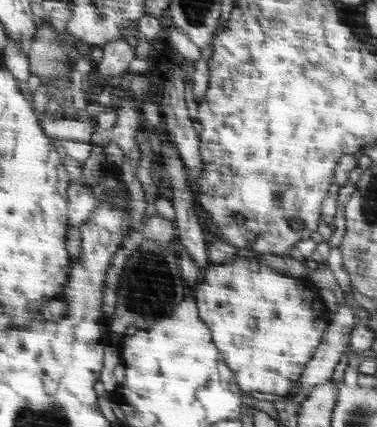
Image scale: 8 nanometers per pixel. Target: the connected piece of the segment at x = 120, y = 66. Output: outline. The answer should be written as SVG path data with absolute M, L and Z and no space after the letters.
M120 38L108 43L103 48L104 57L98 66L98 77L111 78L112 76L126 75L132 65L132 61L138 57L138 49L128 41Z

